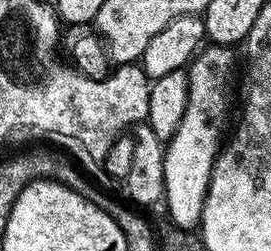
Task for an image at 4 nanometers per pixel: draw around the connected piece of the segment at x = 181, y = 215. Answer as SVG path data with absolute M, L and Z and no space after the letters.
M209 44L201 48L187 66L188 98L186 99L186 115L182 115L182 123L178 123L178 131L174 131L172 138L166 142L164 150L164 174L166 175L166 187L164 188L163 204L168 205L167 216L173 225L179 229L195 230L200 224L200 216L204 210L204 200L210 187L212 168L216 162L216 156L222 148L222 136L224 120L228 117L228 80L232 77L232 68L237 68L238 61L232 58L233 50L227 45Z

